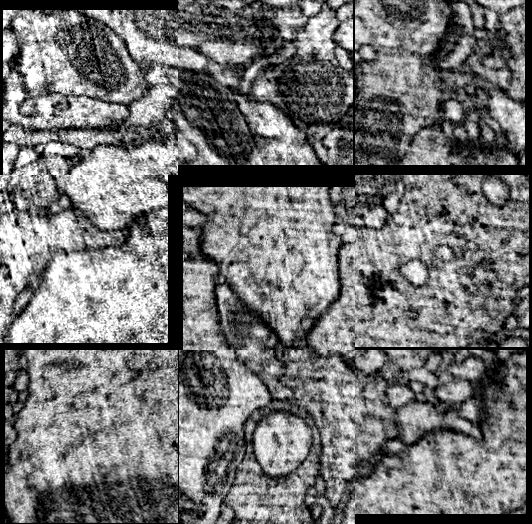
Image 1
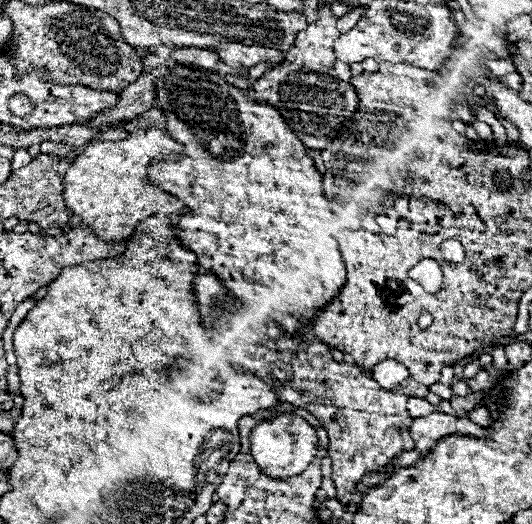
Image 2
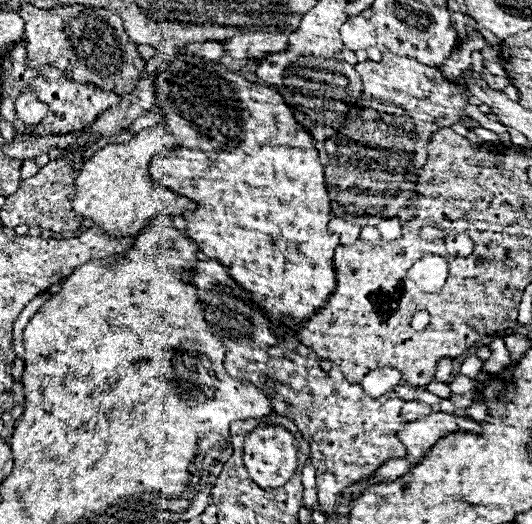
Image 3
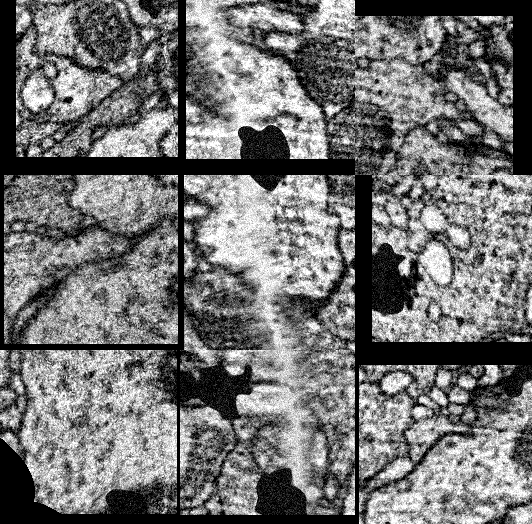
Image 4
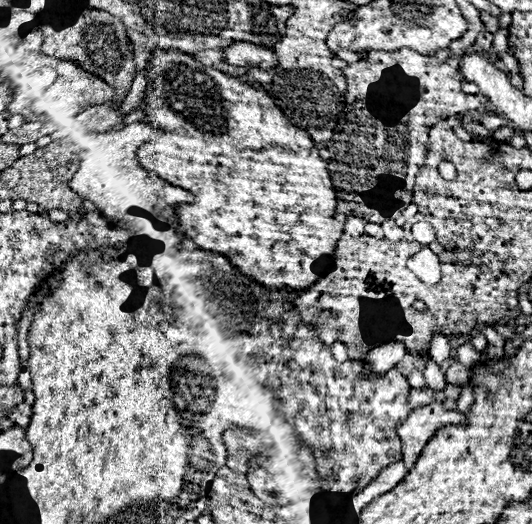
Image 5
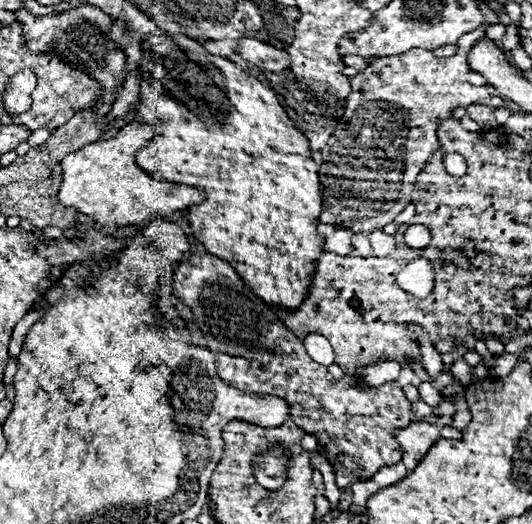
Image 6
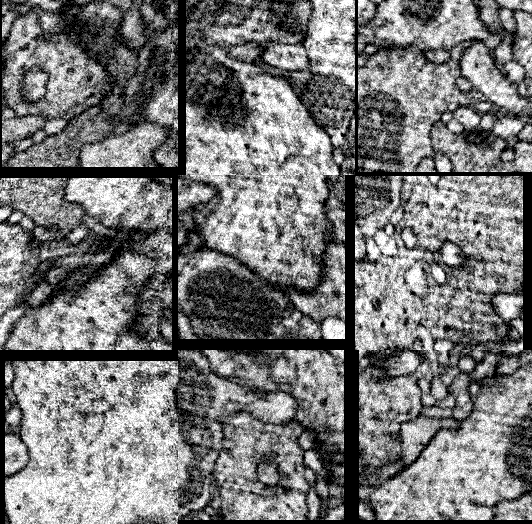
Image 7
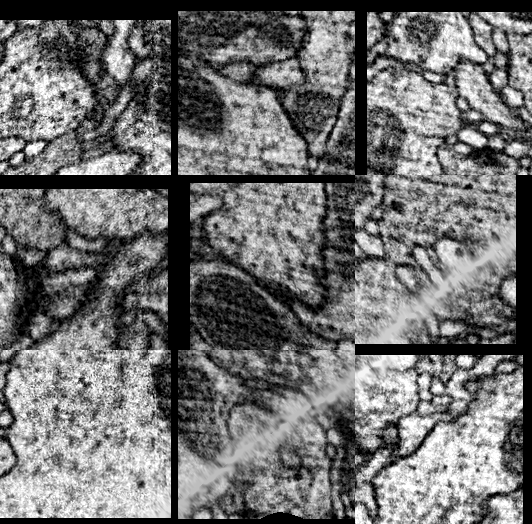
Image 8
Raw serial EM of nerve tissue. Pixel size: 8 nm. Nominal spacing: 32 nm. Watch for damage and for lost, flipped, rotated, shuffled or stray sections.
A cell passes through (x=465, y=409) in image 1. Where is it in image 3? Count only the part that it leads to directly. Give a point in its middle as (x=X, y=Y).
(x=480, y=412)

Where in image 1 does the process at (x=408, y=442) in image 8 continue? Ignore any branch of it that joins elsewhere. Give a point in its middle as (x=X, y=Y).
(x=413, y=421)

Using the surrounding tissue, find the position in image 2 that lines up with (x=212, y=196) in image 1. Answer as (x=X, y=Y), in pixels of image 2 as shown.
(x=188, y=180)

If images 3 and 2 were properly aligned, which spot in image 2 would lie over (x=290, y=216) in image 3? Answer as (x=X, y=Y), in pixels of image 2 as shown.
(x=291, y=220)

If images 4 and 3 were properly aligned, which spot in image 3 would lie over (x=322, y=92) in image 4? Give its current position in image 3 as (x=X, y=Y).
(x=309, y=115)

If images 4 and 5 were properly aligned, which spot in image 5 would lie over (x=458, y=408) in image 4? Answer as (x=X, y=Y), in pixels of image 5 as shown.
(x=457, y=392)

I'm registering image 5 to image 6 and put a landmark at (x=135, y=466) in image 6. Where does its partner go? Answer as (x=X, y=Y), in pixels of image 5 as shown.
(x=147, y=468)

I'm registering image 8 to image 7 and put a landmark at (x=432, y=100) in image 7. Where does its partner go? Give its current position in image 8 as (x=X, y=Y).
(x=434, y=120)

